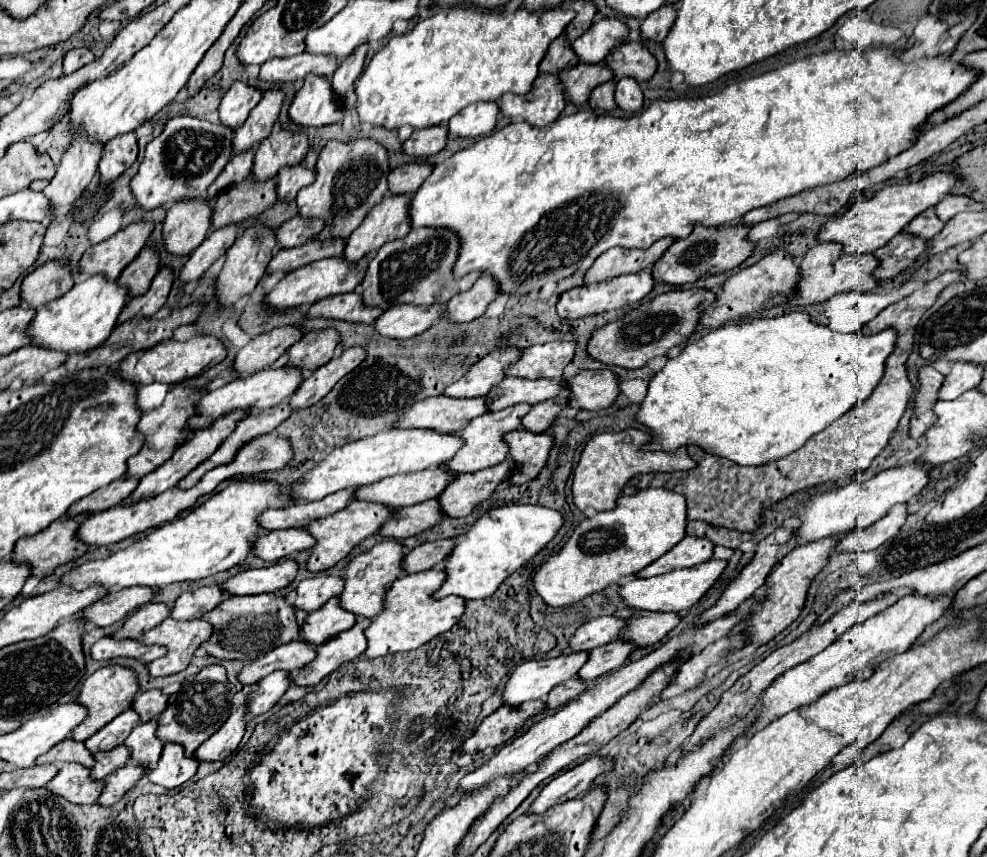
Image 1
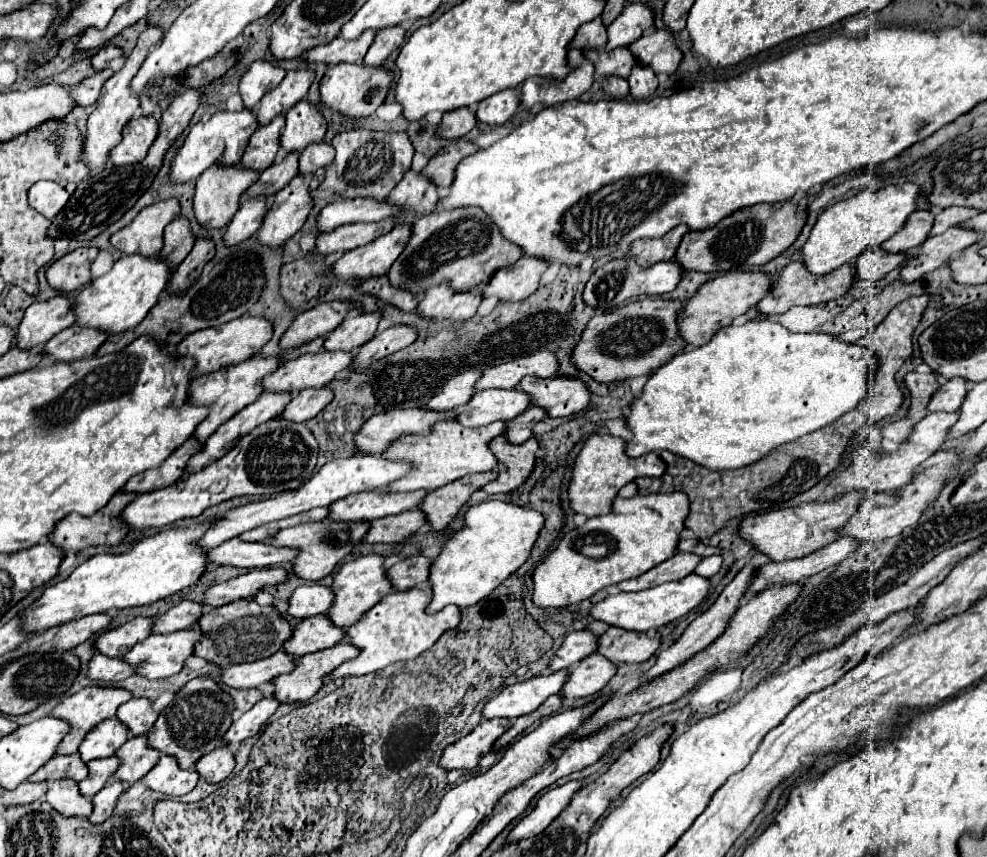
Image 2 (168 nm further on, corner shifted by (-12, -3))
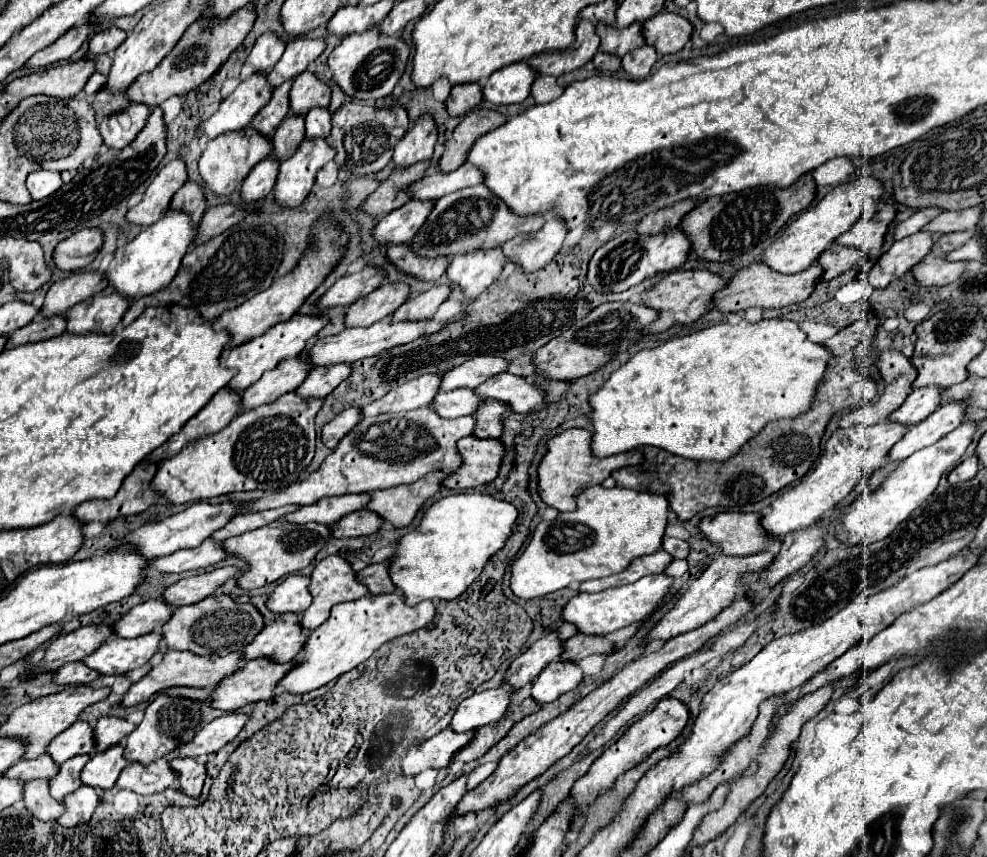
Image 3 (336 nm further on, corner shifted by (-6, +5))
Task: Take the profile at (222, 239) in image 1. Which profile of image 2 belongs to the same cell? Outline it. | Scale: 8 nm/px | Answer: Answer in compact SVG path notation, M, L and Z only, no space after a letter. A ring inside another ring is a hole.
M246 200L244 204L240 204L240 210L234 214L232 222L226 226L226 232L222 236L224 246L232 248L256 234L264 220L264 212L266 200Z

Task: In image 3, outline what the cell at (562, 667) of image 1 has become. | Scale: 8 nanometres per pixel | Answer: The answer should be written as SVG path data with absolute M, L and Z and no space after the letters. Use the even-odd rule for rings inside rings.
M506 686L472 694L458 704L450 720L450 730L468 732L498 722L504 716L512 694L514 692L510 692L510 688Z

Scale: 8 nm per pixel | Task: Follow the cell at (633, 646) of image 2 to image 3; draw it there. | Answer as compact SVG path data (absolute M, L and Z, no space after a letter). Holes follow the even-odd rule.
M572 636L570 640L562 642L562 654L558 660L578 664L582 658L592 654L610 654L612 642L602 636Z

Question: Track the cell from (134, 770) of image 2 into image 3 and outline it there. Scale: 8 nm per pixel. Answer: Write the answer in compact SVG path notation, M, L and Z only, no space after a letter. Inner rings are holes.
M122 746L110 748L110 752L102 752L102 756L90 758L90 762L82 768L82 784L92 786L98 790L110 790L114 788L120 772L130 762L122 756Z

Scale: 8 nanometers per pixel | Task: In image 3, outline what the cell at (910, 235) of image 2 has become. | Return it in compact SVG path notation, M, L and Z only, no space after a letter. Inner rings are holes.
M880 204L874 216L860 218L848 232L840 234L834 242L842 246L852 246L862 252L880 250L888 224L894 218L894 208L890 204Z

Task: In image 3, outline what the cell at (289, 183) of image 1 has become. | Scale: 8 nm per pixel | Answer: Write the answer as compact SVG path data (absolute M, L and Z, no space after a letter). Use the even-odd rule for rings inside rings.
M312 108L306 114L306 136L310 138L326 138L332 124L330 124L330 110L328 108Z

